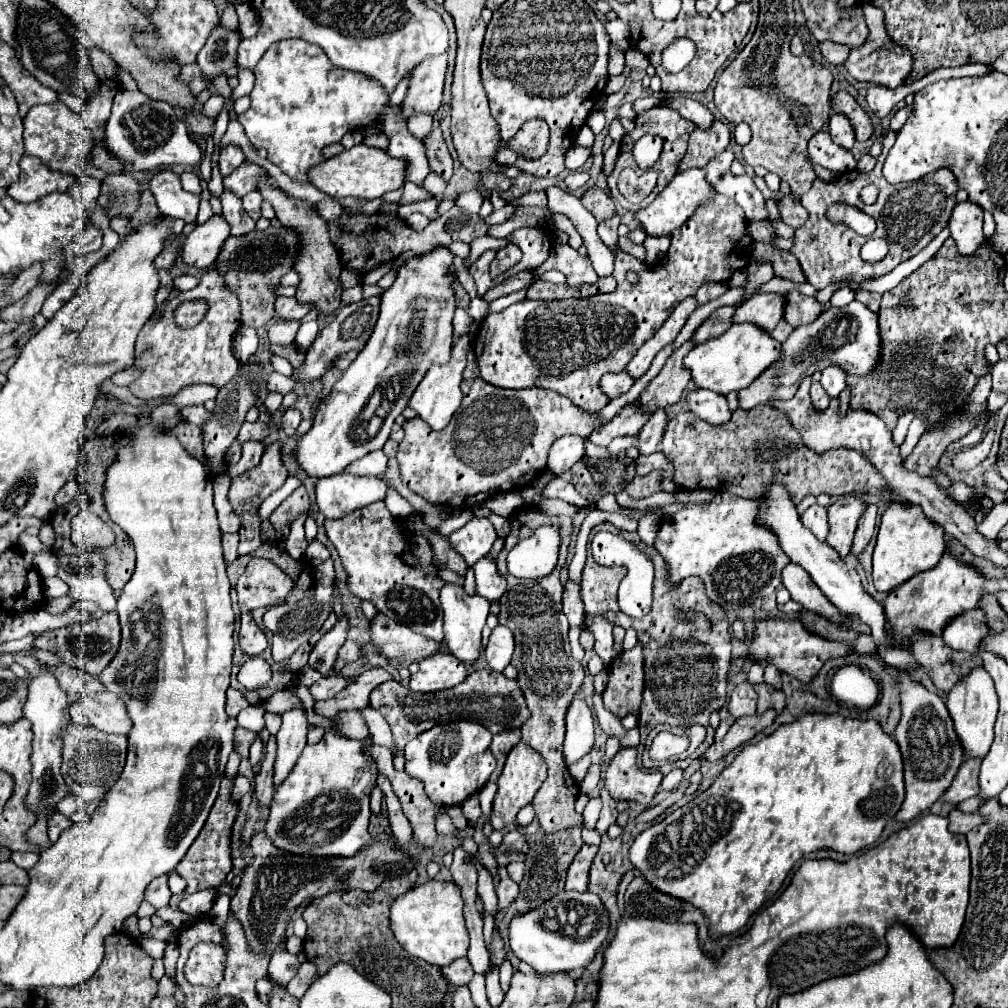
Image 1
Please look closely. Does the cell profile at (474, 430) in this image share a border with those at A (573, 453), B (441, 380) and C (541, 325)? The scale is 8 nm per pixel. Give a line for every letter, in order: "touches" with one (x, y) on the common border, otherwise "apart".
A: touches (559, 438)
B: touches (451, 416)
C: touches (539, 387)

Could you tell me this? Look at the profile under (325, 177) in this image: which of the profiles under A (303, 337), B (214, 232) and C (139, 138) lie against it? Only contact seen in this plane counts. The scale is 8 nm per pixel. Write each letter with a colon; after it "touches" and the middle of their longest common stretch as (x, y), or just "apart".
A: apart
B: apart
C: apart

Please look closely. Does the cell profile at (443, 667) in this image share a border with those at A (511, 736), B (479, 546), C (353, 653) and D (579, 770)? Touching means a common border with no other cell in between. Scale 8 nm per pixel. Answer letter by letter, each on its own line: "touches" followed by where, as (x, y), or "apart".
A: apart
B: apart
C: apart
D: apart

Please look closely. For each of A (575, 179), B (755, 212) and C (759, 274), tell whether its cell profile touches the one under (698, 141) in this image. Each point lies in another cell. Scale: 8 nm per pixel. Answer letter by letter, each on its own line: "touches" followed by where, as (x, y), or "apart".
A: apart
B: touches (715, 156)
C: apart

